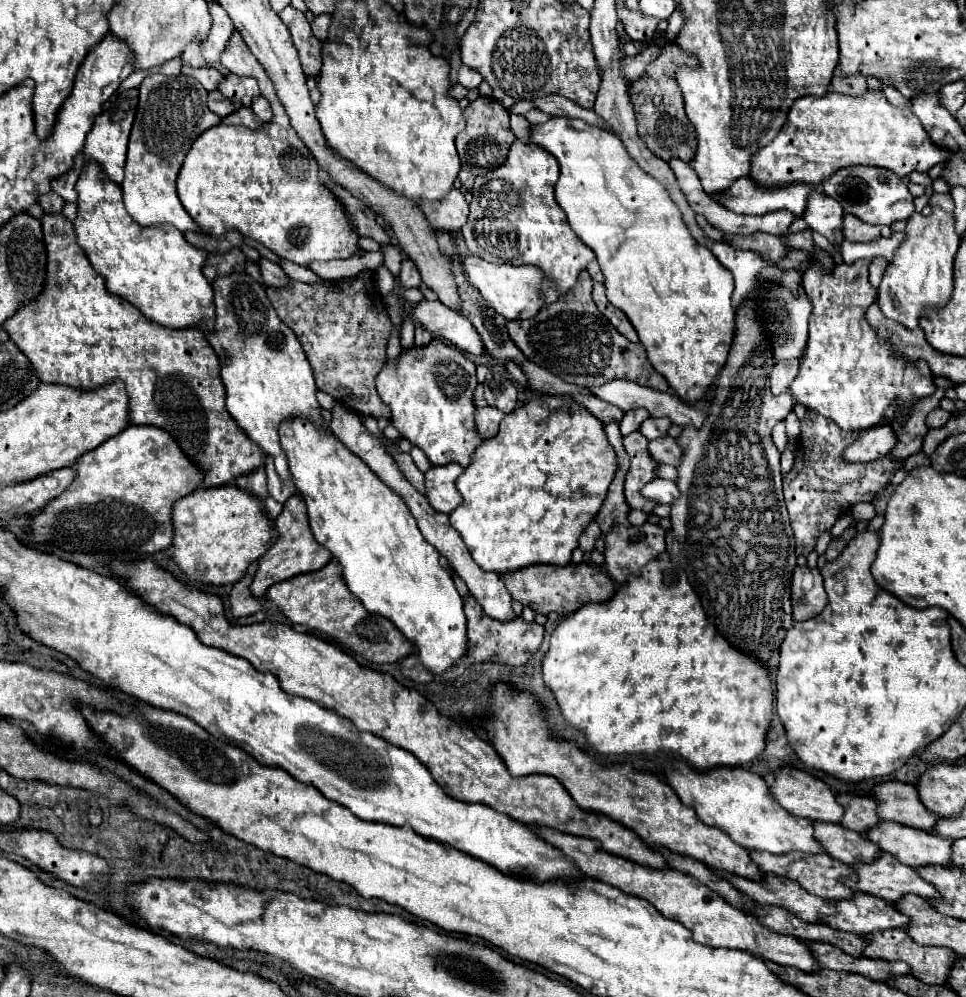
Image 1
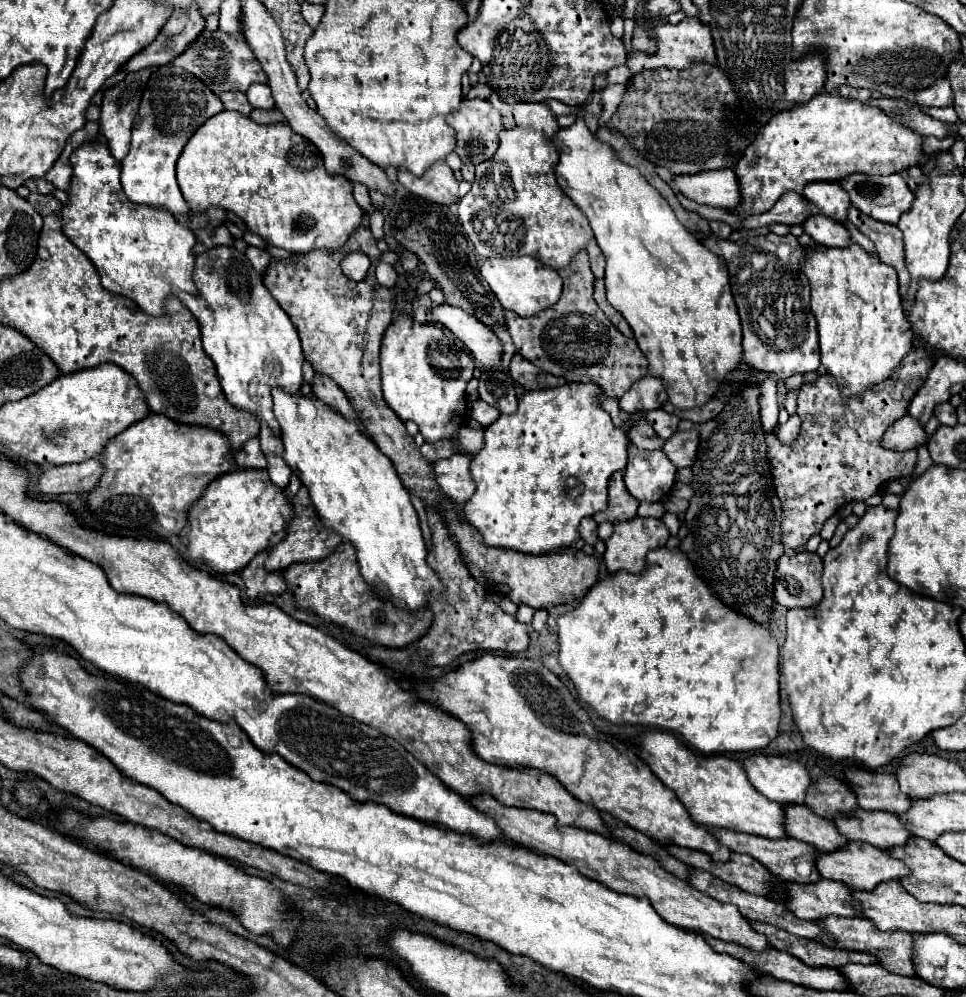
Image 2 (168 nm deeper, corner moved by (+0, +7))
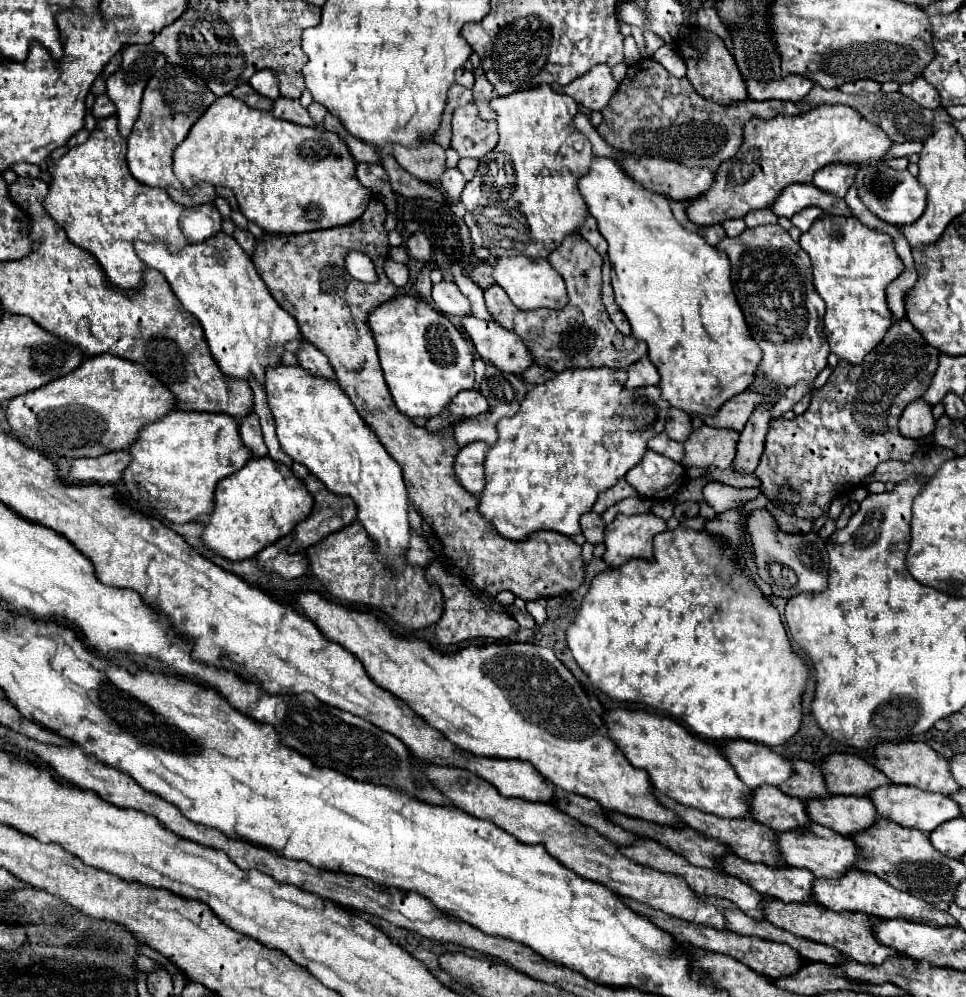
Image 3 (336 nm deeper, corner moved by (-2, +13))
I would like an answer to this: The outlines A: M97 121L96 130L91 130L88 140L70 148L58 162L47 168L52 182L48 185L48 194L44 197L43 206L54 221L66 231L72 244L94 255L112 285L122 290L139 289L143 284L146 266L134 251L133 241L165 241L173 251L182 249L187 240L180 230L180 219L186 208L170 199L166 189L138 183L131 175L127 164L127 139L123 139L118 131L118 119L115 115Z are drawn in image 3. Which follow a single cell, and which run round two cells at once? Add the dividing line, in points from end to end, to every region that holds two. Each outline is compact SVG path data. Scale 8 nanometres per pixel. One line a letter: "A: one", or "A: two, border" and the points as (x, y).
A: one

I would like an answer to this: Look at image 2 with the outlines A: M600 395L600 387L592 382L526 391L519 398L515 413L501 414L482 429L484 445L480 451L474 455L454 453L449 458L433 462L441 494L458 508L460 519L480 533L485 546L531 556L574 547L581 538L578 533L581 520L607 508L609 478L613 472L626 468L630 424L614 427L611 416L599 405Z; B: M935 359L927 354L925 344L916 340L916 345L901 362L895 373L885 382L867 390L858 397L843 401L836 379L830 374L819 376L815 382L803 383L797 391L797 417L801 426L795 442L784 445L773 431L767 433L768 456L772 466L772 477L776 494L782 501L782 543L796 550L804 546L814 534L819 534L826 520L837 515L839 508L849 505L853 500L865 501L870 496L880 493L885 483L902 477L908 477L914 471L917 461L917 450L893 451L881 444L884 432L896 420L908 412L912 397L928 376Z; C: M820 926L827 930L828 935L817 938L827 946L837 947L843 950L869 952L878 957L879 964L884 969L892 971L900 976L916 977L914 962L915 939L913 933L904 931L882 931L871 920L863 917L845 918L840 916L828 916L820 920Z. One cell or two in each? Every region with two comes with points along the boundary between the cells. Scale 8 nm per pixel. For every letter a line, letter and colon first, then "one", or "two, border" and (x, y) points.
A: two, border (473, 455), (469, 461), (468, 471), (475, 489), (473, 494), (458, 508)
B: one
C: one

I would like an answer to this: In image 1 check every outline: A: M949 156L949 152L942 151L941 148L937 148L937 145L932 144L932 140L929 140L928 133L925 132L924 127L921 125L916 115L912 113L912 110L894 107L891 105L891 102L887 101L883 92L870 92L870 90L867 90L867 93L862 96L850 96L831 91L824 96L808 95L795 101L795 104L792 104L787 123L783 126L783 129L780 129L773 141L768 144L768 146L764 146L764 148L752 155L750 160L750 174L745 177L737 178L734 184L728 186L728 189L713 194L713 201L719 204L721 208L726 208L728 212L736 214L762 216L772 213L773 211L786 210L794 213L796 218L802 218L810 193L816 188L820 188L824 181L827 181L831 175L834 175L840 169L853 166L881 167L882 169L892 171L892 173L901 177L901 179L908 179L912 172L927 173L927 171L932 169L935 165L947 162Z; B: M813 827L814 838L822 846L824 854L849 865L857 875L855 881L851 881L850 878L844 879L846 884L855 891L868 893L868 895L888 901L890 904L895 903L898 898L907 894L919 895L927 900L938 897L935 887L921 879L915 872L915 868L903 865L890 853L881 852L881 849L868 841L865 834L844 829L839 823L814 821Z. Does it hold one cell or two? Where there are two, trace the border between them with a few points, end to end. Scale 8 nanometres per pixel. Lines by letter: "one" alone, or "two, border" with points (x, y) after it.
A: two, border (748, 175), (754, 183), (763, 187), (781, 187), (793, 182), (802, 182), (817, 187)
B: two, border (880, 851), (871, 861), (856, 862), (849, 865)

